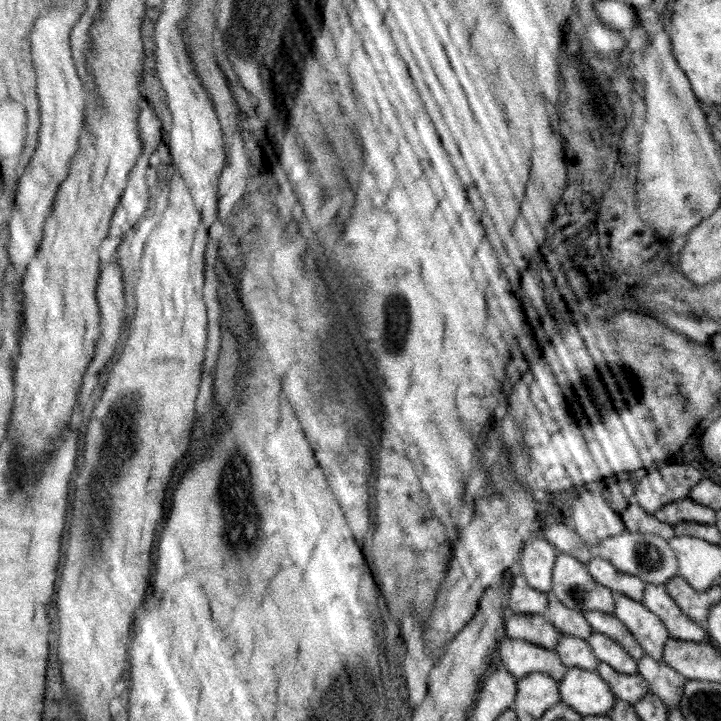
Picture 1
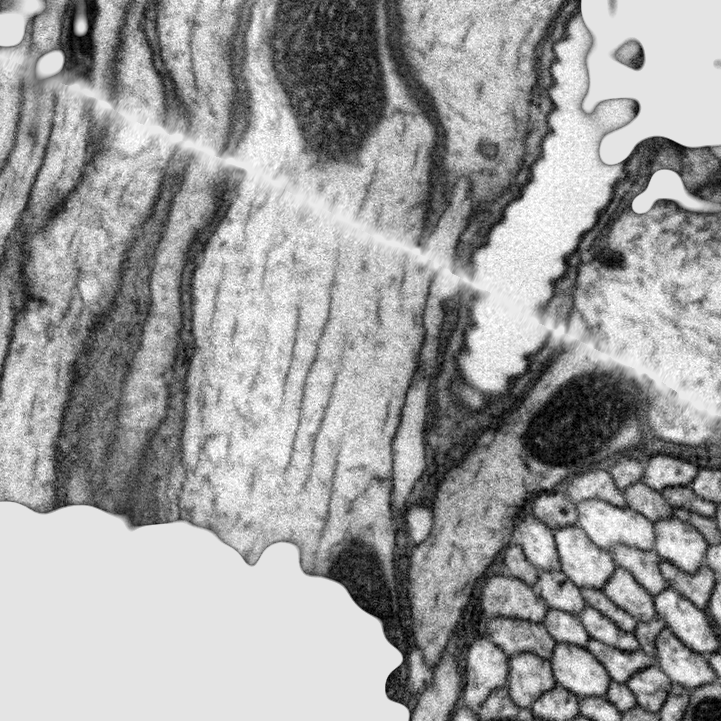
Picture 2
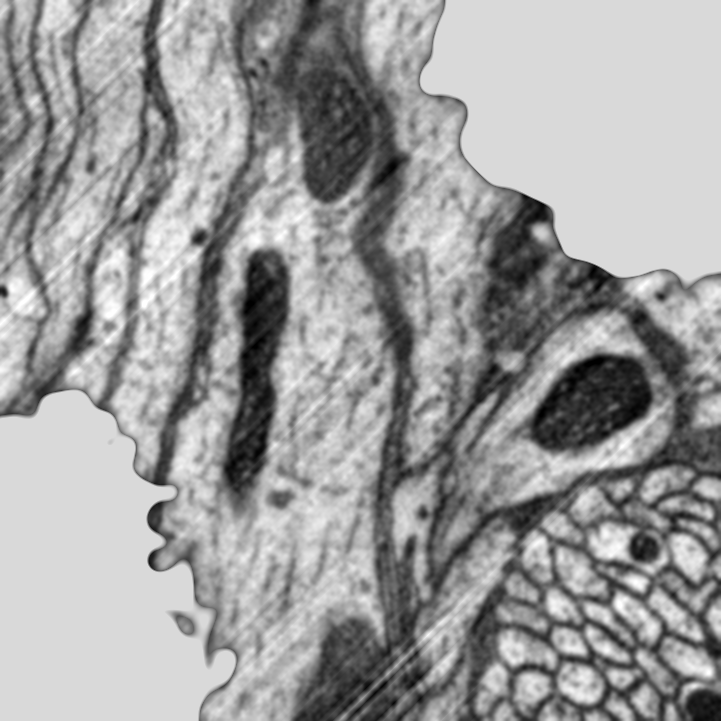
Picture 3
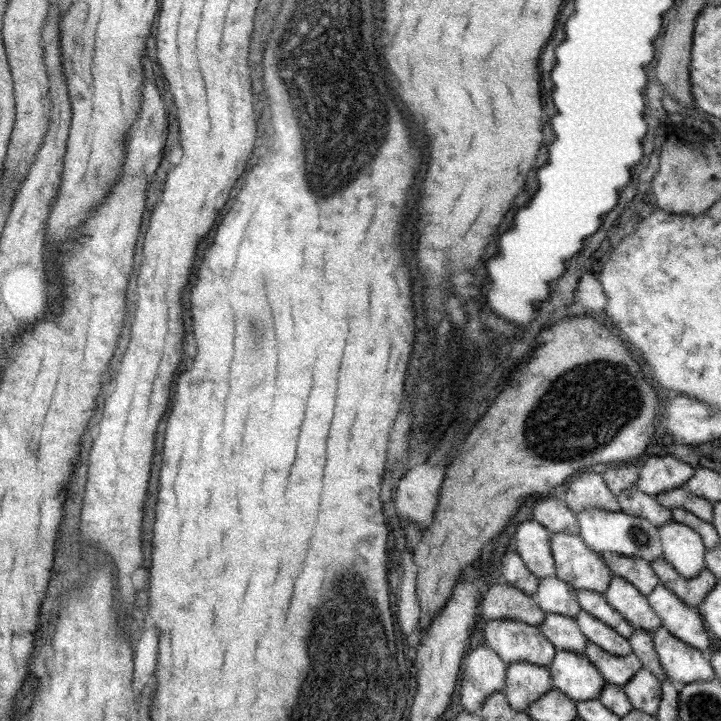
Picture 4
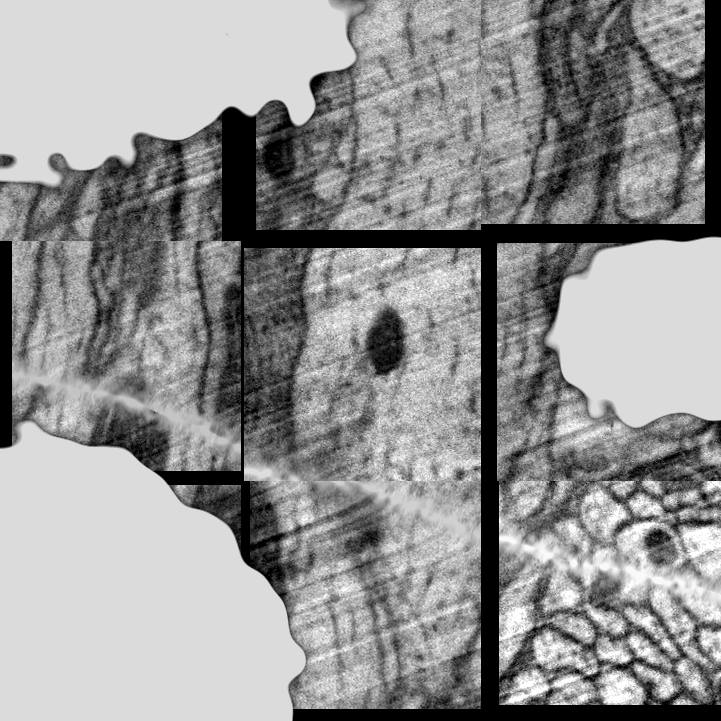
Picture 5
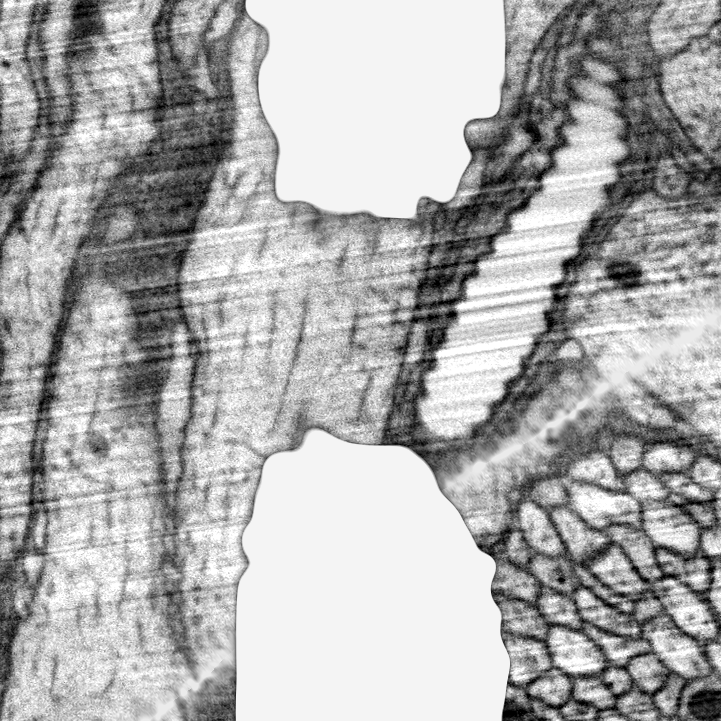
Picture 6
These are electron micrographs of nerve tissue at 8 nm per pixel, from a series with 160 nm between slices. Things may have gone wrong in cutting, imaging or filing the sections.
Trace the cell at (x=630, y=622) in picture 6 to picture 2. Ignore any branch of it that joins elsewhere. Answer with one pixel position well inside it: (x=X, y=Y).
(x=599, y=628)

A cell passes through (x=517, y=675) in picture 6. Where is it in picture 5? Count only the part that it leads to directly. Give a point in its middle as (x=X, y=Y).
(x=569, y=690)

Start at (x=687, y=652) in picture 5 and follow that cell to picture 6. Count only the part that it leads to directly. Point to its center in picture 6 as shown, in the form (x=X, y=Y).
(x=612, y=567)

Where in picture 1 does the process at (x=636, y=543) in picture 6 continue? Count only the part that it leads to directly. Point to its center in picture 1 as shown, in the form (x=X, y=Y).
(x=603, y=573)

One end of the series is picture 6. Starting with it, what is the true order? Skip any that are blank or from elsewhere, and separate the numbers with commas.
6, 2, 4, 3, 1, 5

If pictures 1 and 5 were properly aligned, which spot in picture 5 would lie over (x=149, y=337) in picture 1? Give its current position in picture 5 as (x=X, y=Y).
(x=149, y=323)

